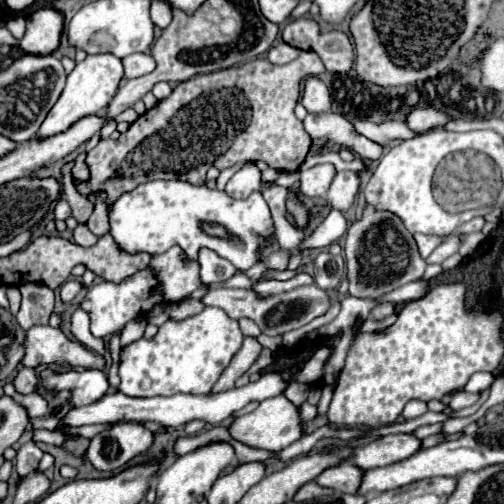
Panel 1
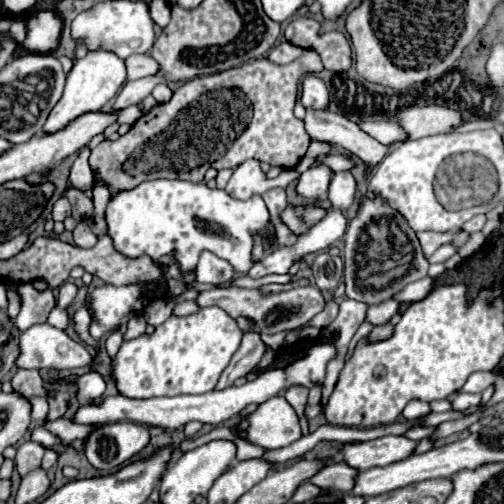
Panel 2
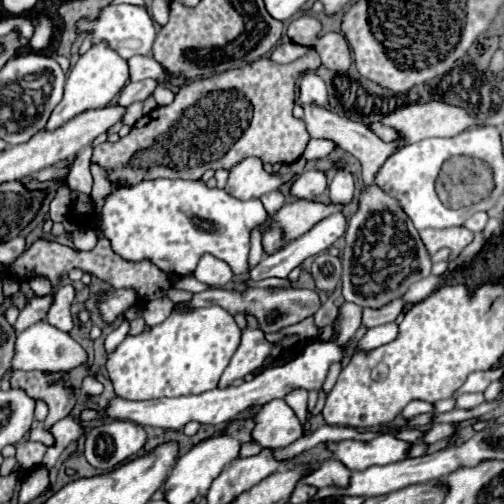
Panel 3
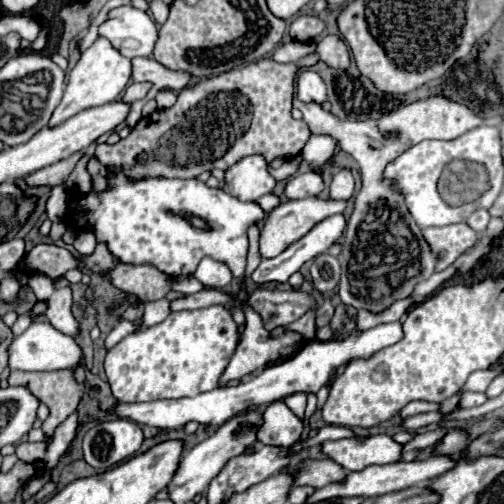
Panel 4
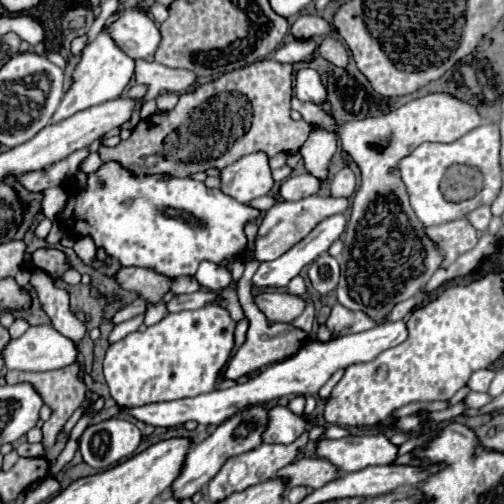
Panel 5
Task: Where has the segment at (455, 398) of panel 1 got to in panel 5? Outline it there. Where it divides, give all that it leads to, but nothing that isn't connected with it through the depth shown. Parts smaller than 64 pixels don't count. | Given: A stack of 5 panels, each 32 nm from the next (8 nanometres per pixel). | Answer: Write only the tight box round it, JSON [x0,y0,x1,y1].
[462,392,492,408]

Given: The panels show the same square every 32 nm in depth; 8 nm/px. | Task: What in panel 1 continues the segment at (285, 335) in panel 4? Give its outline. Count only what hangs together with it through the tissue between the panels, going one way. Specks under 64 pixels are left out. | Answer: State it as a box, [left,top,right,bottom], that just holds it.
[212,338,260,392]

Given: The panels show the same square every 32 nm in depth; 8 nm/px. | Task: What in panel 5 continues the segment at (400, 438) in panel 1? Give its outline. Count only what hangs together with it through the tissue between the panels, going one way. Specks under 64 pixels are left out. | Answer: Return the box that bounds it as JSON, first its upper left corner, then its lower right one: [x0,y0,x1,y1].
[318,434,398,472]

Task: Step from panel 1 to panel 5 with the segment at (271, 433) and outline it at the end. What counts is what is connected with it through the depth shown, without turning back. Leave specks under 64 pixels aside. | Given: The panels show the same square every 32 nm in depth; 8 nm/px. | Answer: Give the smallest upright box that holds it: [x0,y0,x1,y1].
[262,404,308,444]

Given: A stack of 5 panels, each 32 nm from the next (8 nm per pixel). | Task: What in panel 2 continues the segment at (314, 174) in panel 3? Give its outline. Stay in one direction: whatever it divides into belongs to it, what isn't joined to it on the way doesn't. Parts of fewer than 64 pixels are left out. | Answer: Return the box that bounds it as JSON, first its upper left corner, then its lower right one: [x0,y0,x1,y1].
[296,164,332,198]

